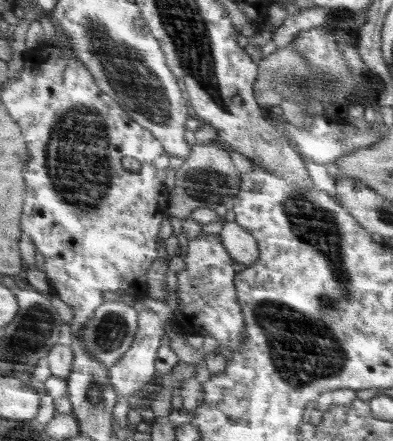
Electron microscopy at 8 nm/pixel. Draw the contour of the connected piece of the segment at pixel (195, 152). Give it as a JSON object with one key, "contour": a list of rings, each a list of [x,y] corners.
{"contour":[[[213,143],[201,144],[193,146],[192,155],[177,170],[174,184],[169,215],[183,220],[190,217],[190,212],[198,207],[215,211],[220,204],[229,205],[229,201],[240,192],[241,176],[225,149]]]}

